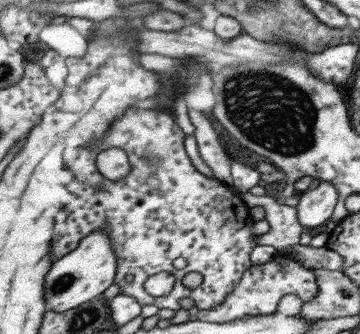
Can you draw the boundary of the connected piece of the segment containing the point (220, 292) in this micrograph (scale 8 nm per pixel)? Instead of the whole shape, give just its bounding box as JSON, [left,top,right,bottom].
[50,106,257,311]

